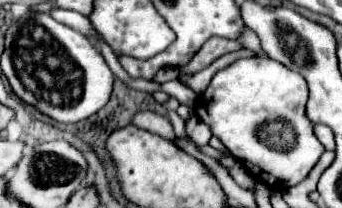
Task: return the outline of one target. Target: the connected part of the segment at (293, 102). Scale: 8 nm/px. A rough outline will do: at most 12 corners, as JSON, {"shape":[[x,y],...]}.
{"shape":[[268,56],[218,70],[196,102],[268,188],[300,184],[324,146],[308,86]]}

